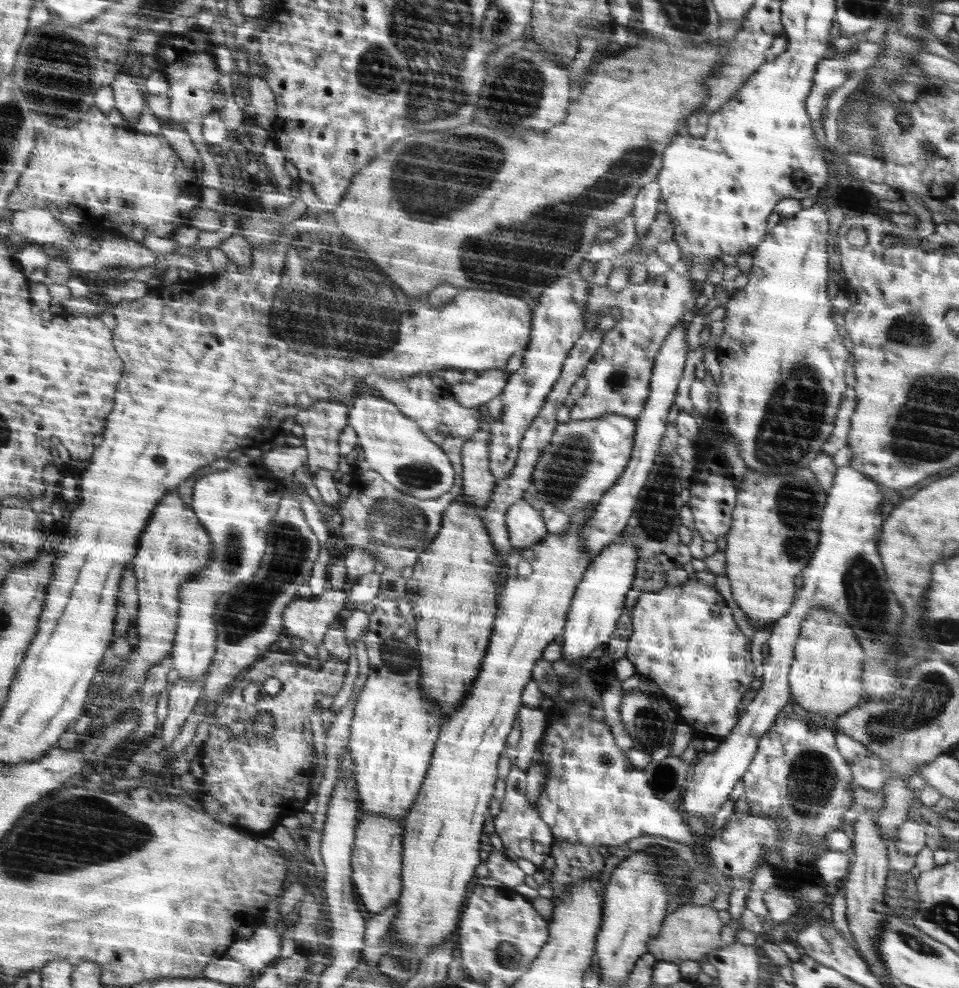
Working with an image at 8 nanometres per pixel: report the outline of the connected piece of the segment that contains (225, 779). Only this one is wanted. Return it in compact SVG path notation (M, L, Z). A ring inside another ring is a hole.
M270 651L244 671L228 695L224 696L216 707L216 717L210 726L209 739L203 743L199 751L205 773L201 780L201 789L197 795L191 797L198 807L203 808L212 818L219 819L222 823L243 828L252 833L273 830L284 816L297 815L303 810L308 796L311 796L308 786L312 782L312 776L315 775L315 768L311 765L304 766L304 760L311 760L312 748L314 748L314 740L310 734L310 716L314 714L314 694L335 697L340 692L344 684L344 676L346 676L346 664L340 658L331 656L321 665L320 672L318 670L314 672L308 668L308 665L295 661L291 652ZM268 678L278 678L282 684L275 696L268 695L263 690L263 682ZM247 684L255 684L261 690L259 700L255 704L243 701L242 690ZM265 710L273 716L274 732L267 737L254 736L252 723ZM236 722L245 724L247 733L243 736L234 736L230 733L229 725Z

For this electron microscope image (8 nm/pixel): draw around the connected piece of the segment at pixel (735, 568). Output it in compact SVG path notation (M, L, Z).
M809 467L805 469L797 470L797 472L791 474L779 474L778 476L758 474L756 470L748 468L744 479L738 489L738 500L736 500L736 508L733 512L733 528L727 534L727 547L725 549L726 557L726 576L730 580L730 590L732 591L732 598L738 605L740 610L744 611L746 617L748 617L748 623L755 629L759 627L768 627L768 625L774 625L780 618L786 617L786 610L790 608L792 600L794 598L794 592L796 592L796 584L794 584L794 578L803 572L806 565L813 558L813 554L817 550L817 546L820 544L820 526L821 518L824 514L824 508L828 502L828 492L821 486L817 475L813 473Z

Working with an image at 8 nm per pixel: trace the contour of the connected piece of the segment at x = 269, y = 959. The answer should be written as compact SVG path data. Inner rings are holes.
M273 924L260 925L254 928L253 935L248 939L237 939L229 952L237 961L256 968L258 972L270 966L280 956L281 936L274 930Z

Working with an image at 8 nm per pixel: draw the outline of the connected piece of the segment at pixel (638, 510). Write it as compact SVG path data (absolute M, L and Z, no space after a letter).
M667 419L667 427L659 444L658 454L654 459L653 469L650 470L649 478L640 491L636 506L628 519L626 528L621 532L621 540L633 540L637 546L637 561L632 588L626 594L622 616L618 618L618 626L614 635L622 640L629 640L633 634L632 609L642 594L656 592L660 588L668 586L664 573L675 568L685 568L690 565L693 557L688 545L684 544L679 537L678 529L680 522L680 508L683 503L680 491L680 466L682 457L676 453L676 447L681 437L674 423Z

